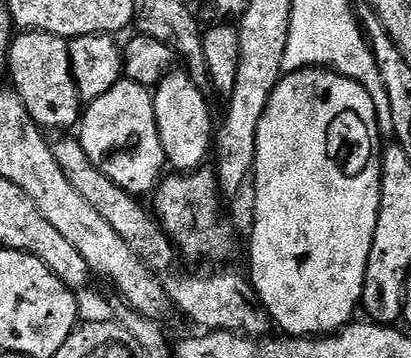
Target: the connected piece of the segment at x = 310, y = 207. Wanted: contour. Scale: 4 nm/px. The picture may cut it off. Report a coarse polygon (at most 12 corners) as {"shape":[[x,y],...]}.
{"shape":[[284,74],[250,281],[288,336],[353,321],[380,211],[362,84]]}

